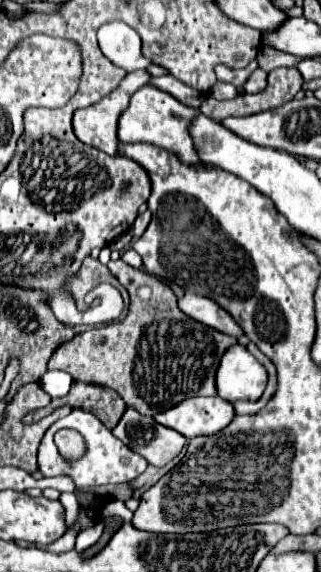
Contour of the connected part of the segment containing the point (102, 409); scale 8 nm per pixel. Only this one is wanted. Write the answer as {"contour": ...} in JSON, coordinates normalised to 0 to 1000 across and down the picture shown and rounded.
{"contour":[[[227,670],[221,684],[202,694],[159,698],[159,705],[146,712],[97,719],[90,726],[72,729],[72,740],[109,740],[128,729],[159,726],[159,719],[171,719],[190,708],[215,708],[227,715],[277,719],[277,722],[302,726],[302,733],[321,743],[333,743],[340,750],[358,750],[358,743],[383,729],[383,719],[396,715],[396,708],[383,705],[383,698],[377,698],[377,691],[364,684],[346,684],[346,680],[308,677],[308,673]]]}

